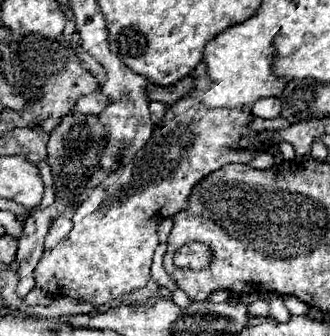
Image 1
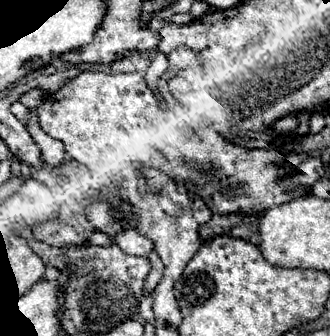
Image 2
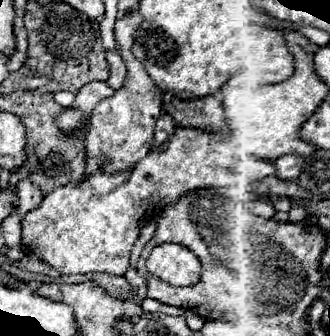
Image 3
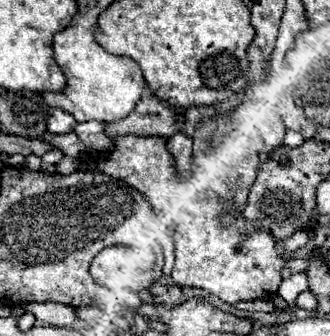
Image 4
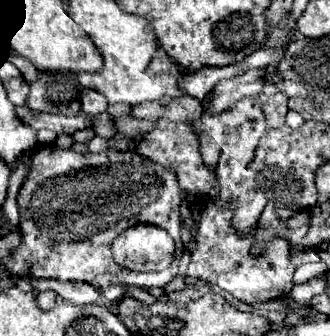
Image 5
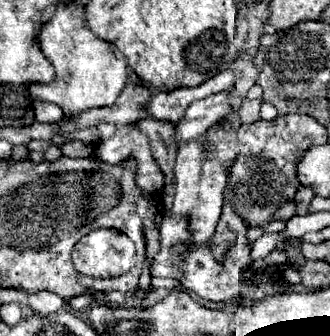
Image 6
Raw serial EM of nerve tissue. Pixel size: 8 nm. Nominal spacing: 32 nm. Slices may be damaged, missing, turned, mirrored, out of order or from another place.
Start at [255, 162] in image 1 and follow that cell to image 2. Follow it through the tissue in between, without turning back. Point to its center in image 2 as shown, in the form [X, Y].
[287, 125]

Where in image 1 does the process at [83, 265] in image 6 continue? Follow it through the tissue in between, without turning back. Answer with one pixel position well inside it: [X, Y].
[194, 255]

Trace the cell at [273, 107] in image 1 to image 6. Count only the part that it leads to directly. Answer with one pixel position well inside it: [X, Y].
[44, 113]

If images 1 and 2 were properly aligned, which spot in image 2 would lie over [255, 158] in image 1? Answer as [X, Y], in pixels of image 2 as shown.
[283, 128]

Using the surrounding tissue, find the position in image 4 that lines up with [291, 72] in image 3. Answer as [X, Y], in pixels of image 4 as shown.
[93, 31]

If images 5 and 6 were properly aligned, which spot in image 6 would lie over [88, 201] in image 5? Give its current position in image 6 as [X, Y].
[47, 210]

